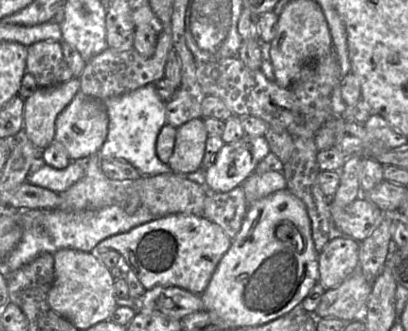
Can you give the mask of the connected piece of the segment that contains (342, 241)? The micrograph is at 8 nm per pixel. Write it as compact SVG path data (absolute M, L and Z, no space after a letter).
M334 234L318 256L320 283L325 291L340 285L359 268L360 243Z

